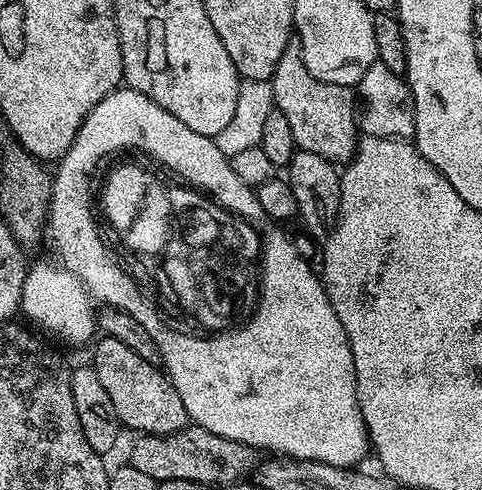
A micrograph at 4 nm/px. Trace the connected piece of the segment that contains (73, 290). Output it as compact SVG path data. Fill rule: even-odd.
M114 89L105 95L105 99L101 99L101 103L97 103L97 107L93 107L93 111L89 111L85 123L81 123L77 131L73 147L69 147L69 151L65 151L63 158L54 166L49 229L56 233L51 241L51 261L32 264L24 279L24 290L21 291L21 313L32 321L32 326L40 325L44 334L52 333L71 345L83 345L87 340L90 342L93 313L91 317L87 297L92 297L99 307L120 309L122 313L137 319L145 331L149 331L149 339L153 339L163 357L162 368L173 383L177 395L181 395L181 403L185 403L188 418L194 424L205 427L205 431L213 431L213 435L221 435L237 443L252 445L260 451L268 449L271 455L282 455L296 461L320 461L346 469L358 466L359 460L369 453L367 428L357 403L353 351L349 347L345 327L341 327L341 319L337 319L337 311L333 311L329 303L329 295L323 289L320 274L311 270L310 263L299 254L298 247L279 230L282 228L277 227L276 222L270 221L261 211L255 189L234 173L231 159L217 151L214 139L197 135L197 131L185 127L177 115L169 115L169 111L136 89ZM162 229L179 233L179 241L171 241L164 247L163 261L155 257L155 233Z

